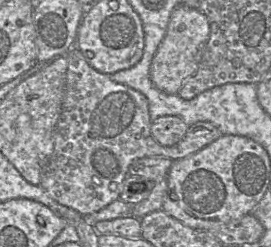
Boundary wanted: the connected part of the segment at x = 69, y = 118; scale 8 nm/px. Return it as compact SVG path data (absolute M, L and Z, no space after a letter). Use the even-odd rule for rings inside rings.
M76 47L65 56L68 68L64 98L55 129L54 150L40 186L57 203L82 216L91 215L119 199L133 161L144 157L182 159L222 136L212 123L197 122L176 145L160 145L151 134L148 100L141 92L94 69Z

